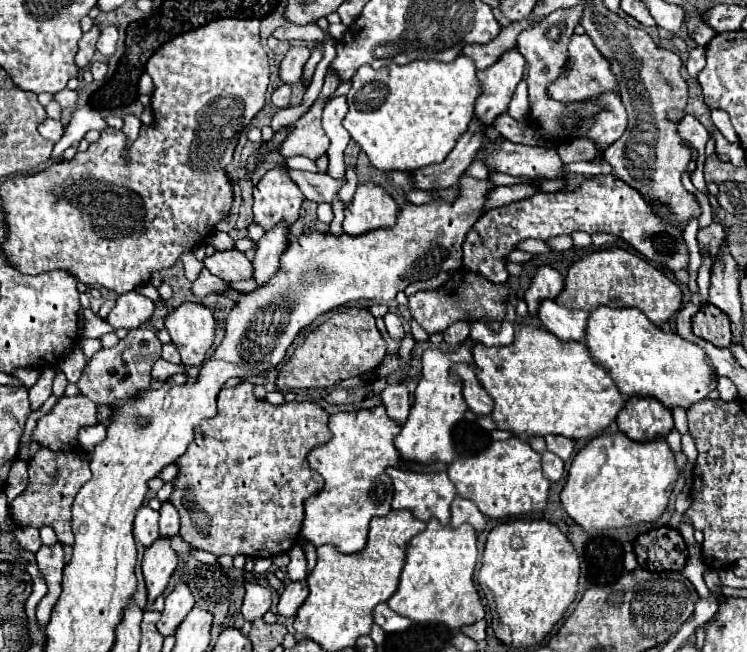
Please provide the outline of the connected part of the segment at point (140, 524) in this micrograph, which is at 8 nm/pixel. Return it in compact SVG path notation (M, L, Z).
M142 506L134 518L134 536L142 546L152 546L158 540L158 512L150 506Z

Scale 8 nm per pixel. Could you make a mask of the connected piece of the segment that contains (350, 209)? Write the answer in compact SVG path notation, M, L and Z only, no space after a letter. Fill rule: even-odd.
M374 180L360 182L354 198L344 206L344 232L364 234L376 228L390 228L398 216L394 198Z

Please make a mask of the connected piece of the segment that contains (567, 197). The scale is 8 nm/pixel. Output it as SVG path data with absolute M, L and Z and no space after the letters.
M594 176L584 180L572 192L538 192L532 198L512 202L508 206L488 210L476 224L474 230L466 236L464 242L464 268L472 272L480 272L492 282L506 282L508 270L506 260L508 254L526 238L548 240L560 234L570 236L572 232L608 232L614 234L628 244L632 244L642 256L652 262L658 262L670 270L682 270L688 266L688 248L684 244L682 232L666 224L664 218L656 216L652 206L634 192L632 186L622 182L616 176Z

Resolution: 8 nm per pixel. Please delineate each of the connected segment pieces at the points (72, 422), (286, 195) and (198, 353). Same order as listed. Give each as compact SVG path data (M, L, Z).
M62 396L58 404L38 418L32 440L54 452L78 452L78 432L84 426L98 424L96 404L86 396Z
M280 164L266 172L266 176L254 186L254 222L262 226L264 232L280 222L290 228L300 216L302 202L304 194L294 182L290 182L290 178L286 178L284 166Z
M184 302L166 316L166 330L180 352L184 366L200 366L214 342L216 320L210 308Z

